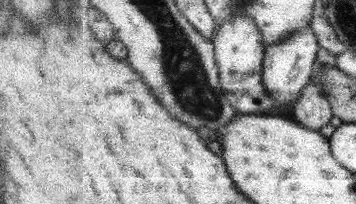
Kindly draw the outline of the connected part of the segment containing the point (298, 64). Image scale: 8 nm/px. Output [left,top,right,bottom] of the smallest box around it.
[263,25,320,107]

